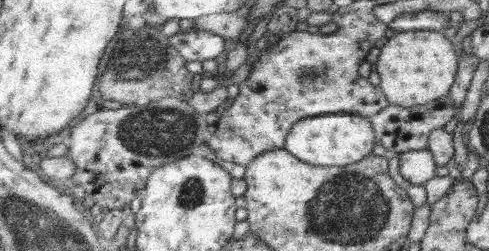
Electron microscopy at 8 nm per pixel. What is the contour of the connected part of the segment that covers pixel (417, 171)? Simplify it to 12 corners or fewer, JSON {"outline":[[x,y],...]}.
{"outline":[[429,148],[399,155],[399,171],[413,186],[437,175]]}

